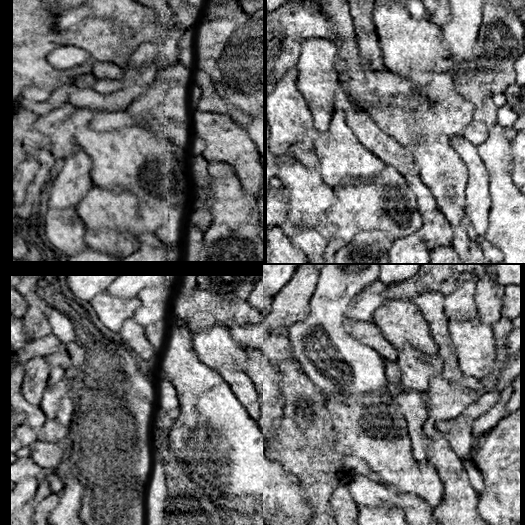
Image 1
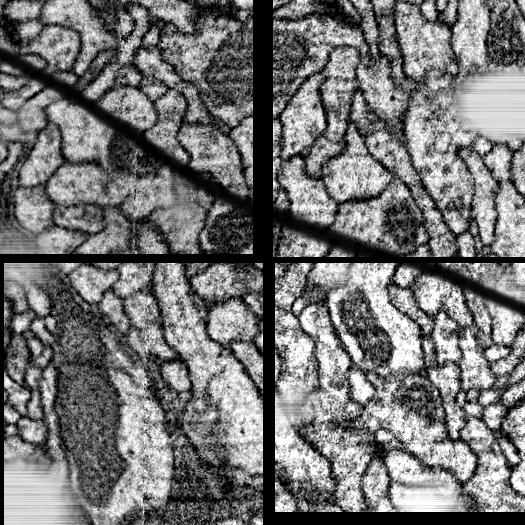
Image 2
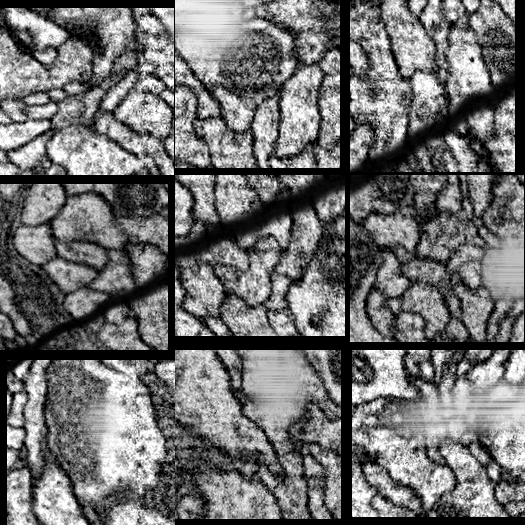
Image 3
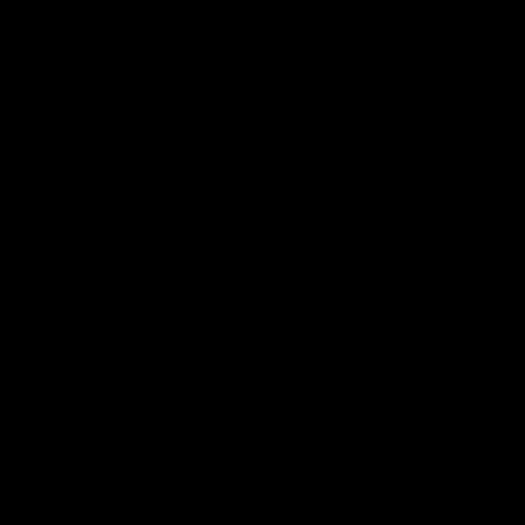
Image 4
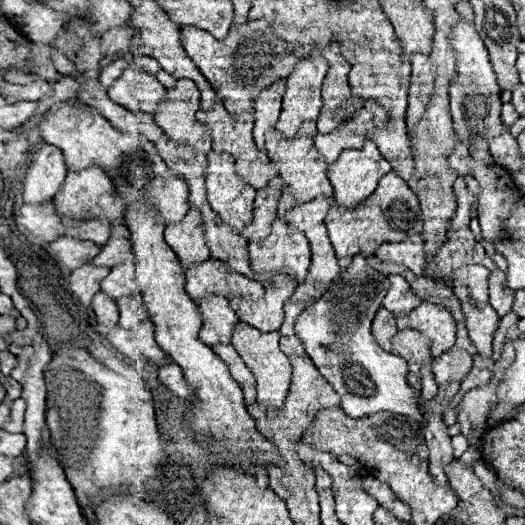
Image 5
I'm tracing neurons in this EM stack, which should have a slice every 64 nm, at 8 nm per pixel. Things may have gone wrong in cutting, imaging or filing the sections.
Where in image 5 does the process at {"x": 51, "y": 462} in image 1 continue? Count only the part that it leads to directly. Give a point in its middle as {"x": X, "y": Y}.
{"x": 11, "y": 445}

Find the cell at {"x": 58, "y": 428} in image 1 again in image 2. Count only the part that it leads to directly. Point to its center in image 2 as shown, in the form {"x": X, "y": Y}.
{"x": 36, "y": 412}

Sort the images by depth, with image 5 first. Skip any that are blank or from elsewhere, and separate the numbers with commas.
5, 3, 2, 1

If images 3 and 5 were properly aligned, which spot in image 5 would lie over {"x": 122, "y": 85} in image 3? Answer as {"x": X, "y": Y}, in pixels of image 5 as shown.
{"x": 118, "y": 67}

